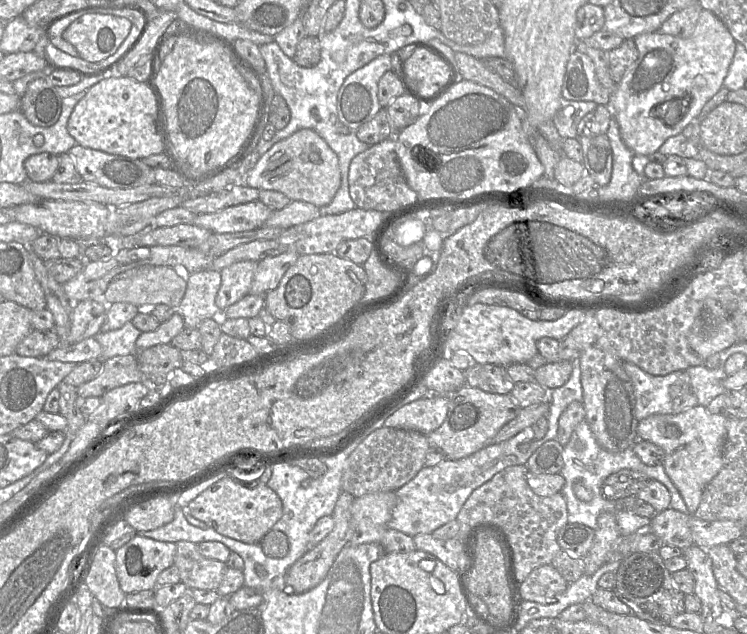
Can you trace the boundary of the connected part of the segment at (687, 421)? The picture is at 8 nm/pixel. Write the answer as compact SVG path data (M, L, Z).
M697 405L679 414L653 414L638 423L638 439L650 441L664 451L665 472L691 515L700 504L704 488L722 467L726 421L727 415L712 414L706 406Z

